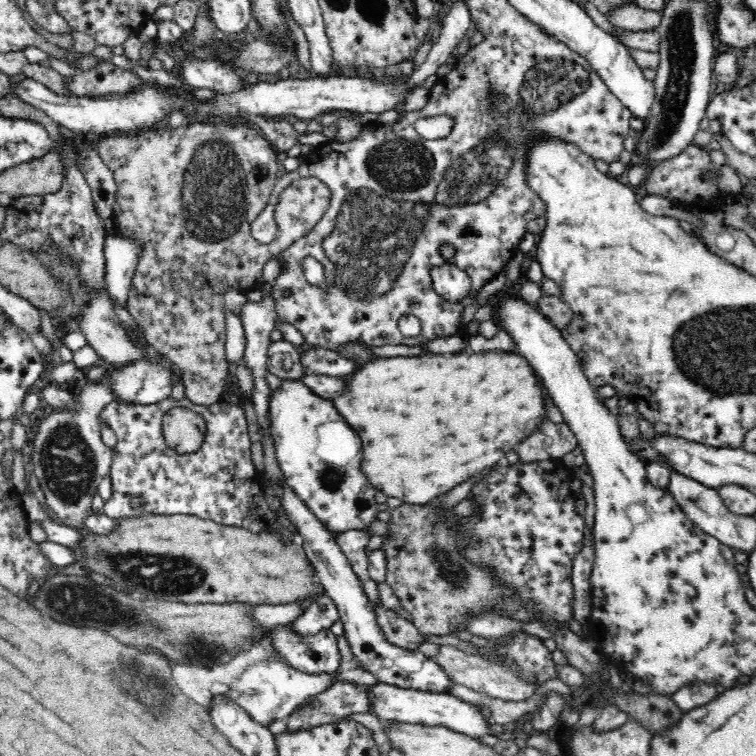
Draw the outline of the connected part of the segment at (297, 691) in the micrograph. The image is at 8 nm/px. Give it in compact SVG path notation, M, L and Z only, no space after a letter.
M280 660L258 663L241 676L239 683L232 690L226 690L226 695L243 706L254 720L268 726L274 720L288 719L296 708L304 705L315 696L327 693L330 688L340 682L344 671L346 670L342 670L339 665L332 672L308 674L297 671Z

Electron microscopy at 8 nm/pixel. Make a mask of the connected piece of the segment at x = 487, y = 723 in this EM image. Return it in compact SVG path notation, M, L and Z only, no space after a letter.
M386 683L372 687L372 690L376 697L375 714L379 720L399 720L431 727L444 727L477 741L482 740L484 736L498 737L498 734L501 733L500 726L492 718L488 720L476 705L452 694L425 693L398 688Z

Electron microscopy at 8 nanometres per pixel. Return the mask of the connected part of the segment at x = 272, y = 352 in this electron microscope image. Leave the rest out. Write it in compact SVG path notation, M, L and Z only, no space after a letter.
M285 339L274 340L268 347L268 362L271 370L282 378L294 378L303 375L304 365L301 354Z

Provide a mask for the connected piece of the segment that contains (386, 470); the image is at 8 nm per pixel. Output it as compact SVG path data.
M466 348L458 353L450 355L422 354L422 356L398 356L397 358L373 359L361 364L360 369L351 376L350 392L344 398L335 400L336 407L346 417L346 420L356 428L364 442L364 458L368 477L371 478L373 486L381 489L386 495L400 498L403 502L415 502L422 504L435 497L440 497L454 488L460 482L468 480L483 471L504 463L510 452L516 451L519 444L522 444L531 434L538 432L548 417L548 400L546 400L546 387L536 373L536 369L530 365L530 361L518 352L506 352L506 350L488 350L488 352L473 352Z

